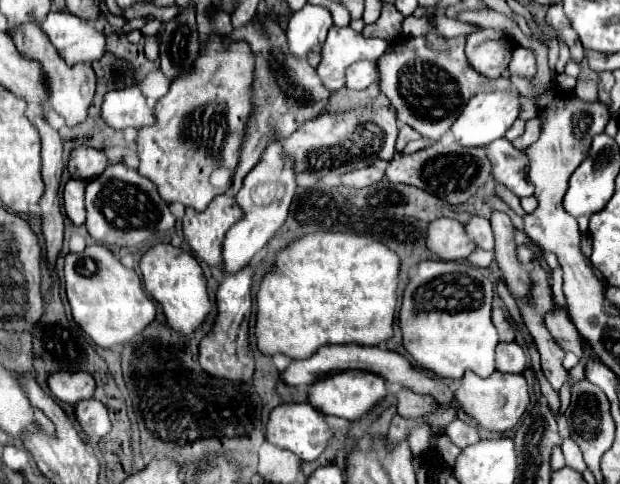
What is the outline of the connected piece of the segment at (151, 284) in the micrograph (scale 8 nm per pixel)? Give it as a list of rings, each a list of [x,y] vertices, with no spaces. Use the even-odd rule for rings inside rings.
[[[157,244],[143,254],[139,268],[143,274],[145,290],[163,306],[167,322],[171,322],[177,332],[191,334],[207,318],[211,312],[211,302],[207,296],[203,270],[193,254],[171,244]]]

